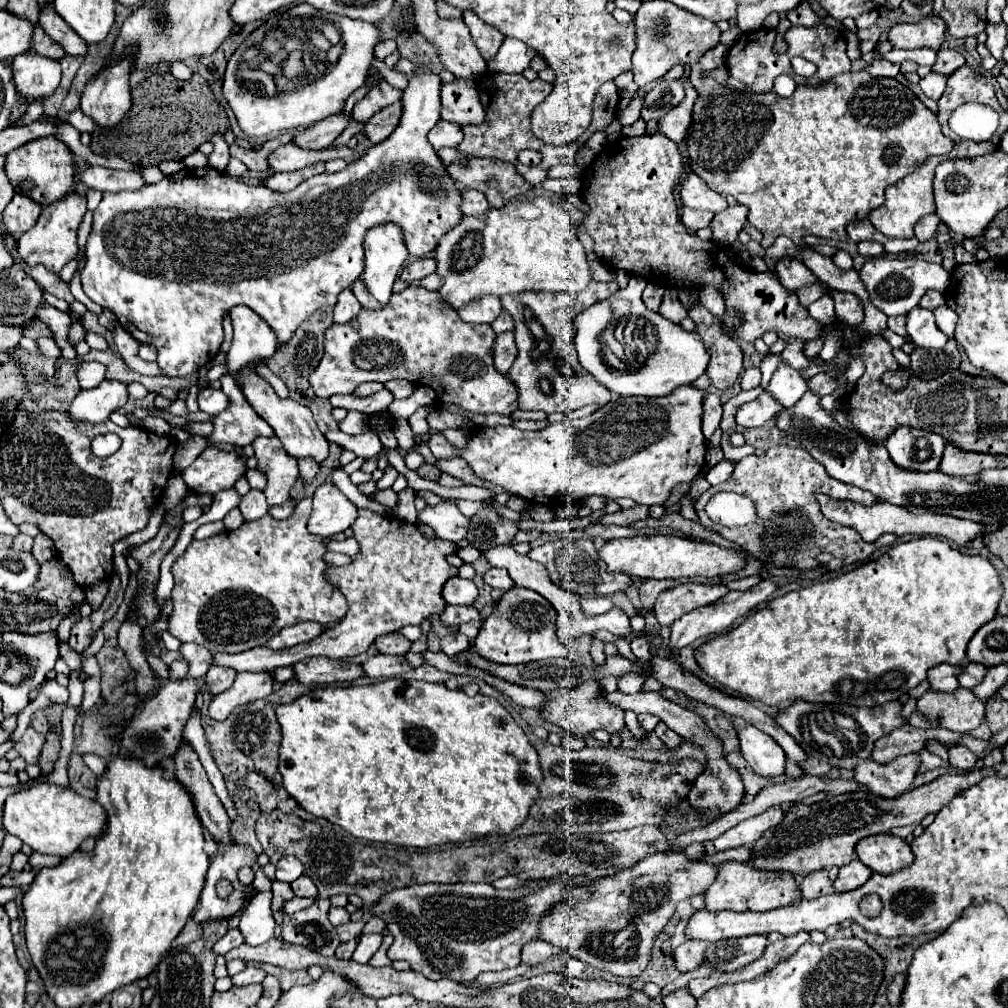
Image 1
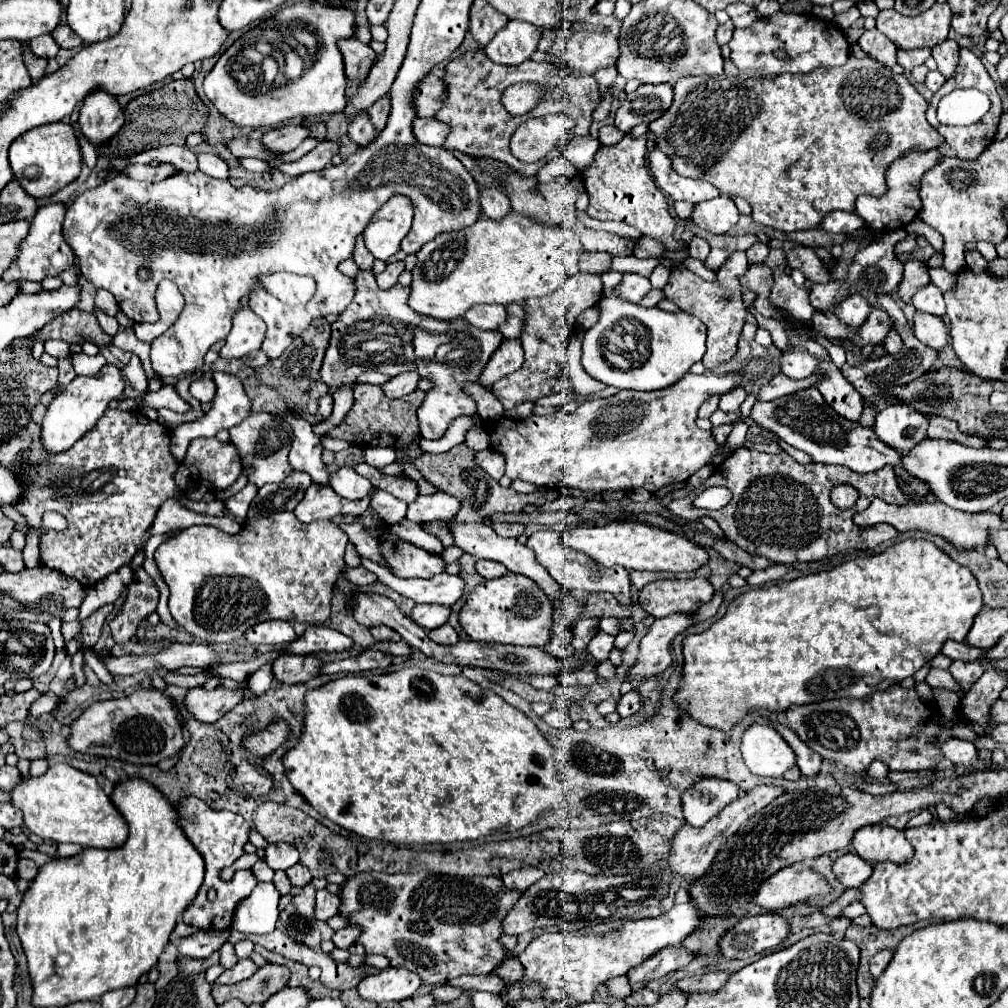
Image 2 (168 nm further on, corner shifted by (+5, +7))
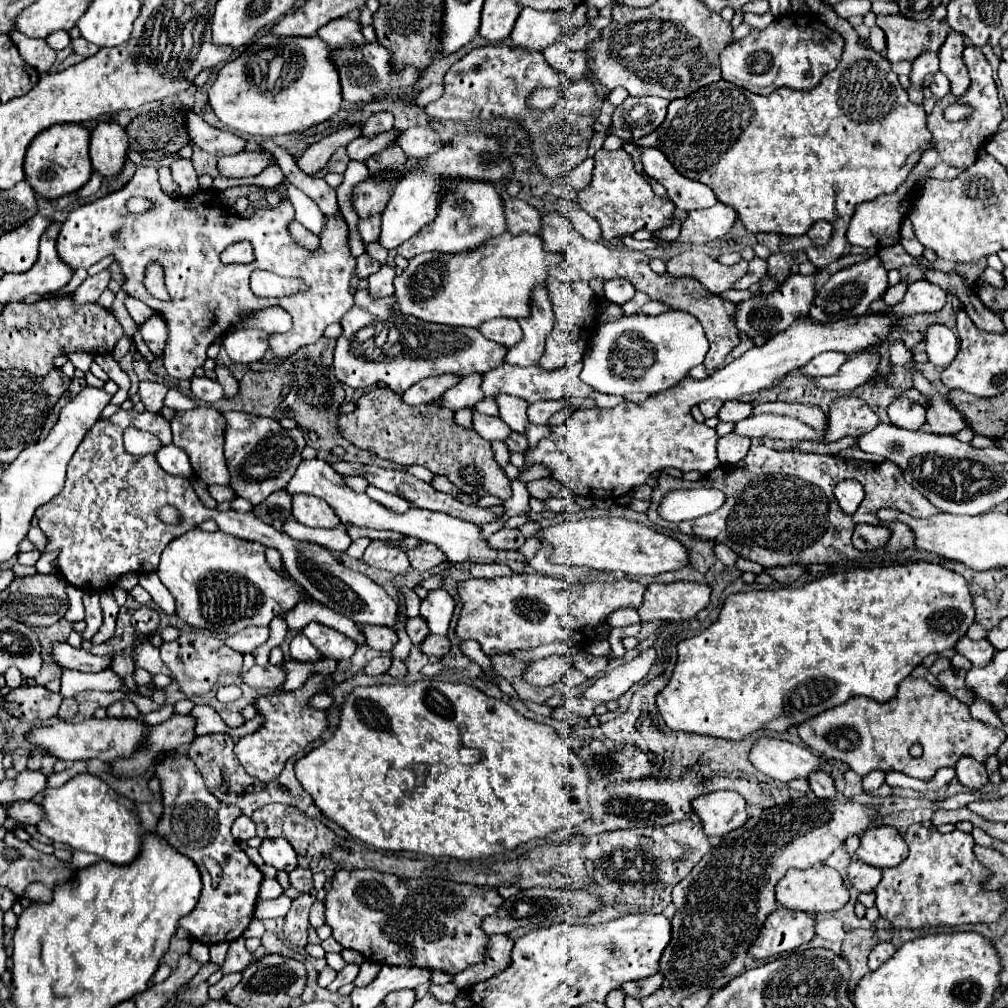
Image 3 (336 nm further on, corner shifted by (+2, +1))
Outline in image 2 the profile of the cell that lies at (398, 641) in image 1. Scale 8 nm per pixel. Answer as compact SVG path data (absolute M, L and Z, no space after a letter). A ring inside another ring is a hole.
M373 627L371 629L371 635L377 639L377 641L399 641L401 637L397 635L397 631L391 631L389 627Z

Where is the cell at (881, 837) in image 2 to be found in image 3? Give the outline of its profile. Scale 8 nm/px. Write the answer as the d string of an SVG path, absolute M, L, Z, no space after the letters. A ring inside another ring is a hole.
M880 825L862 833L856 855L860 861L872 867L886 869L900 865L908 857L908 845L896 827Z

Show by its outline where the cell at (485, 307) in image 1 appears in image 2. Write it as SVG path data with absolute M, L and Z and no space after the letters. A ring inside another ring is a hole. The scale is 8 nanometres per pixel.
M487 303L487 305L471 307L463 317L479 329L497 329L497 325L503 323L503 319L507 319L507 311L503 305Z

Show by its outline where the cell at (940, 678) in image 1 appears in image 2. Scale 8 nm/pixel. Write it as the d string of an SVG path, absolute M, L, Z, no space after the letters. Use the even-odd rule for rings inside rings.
M947 641L943 645L941 653L945 657L949 657L951 661L975 661L983 655L983 651L979 651L975 647L967 647L965 643L953 643L953 641Z

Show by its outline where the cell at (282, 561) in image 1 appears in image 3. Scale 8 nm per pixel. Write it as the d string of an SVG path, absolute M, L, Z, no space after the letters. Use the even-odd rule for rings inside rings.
M192 529L180 535L178 539L174 539L172 543L168 543L168 547L160 557L160 565L156 573L162 579L162 583L168 587L172 597L176 599L176 613L188 625L226 637L250 625L268 625L274 617L284 617L284 613L290 611L300 599L308 597L306 591L294 579L284 579L268 565L264 549L266 547L262 543L230 537L224 531L210 533L202 529Z

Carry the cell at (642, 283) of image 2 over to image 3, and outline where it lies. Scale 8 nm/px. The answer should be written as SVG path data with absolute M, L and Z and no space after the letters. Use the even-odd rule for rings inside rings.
M610 279L604 283L604 297L610 303L622 305L622 303L630 301L634 297L634 293L636 293L636 289L626 279Z

